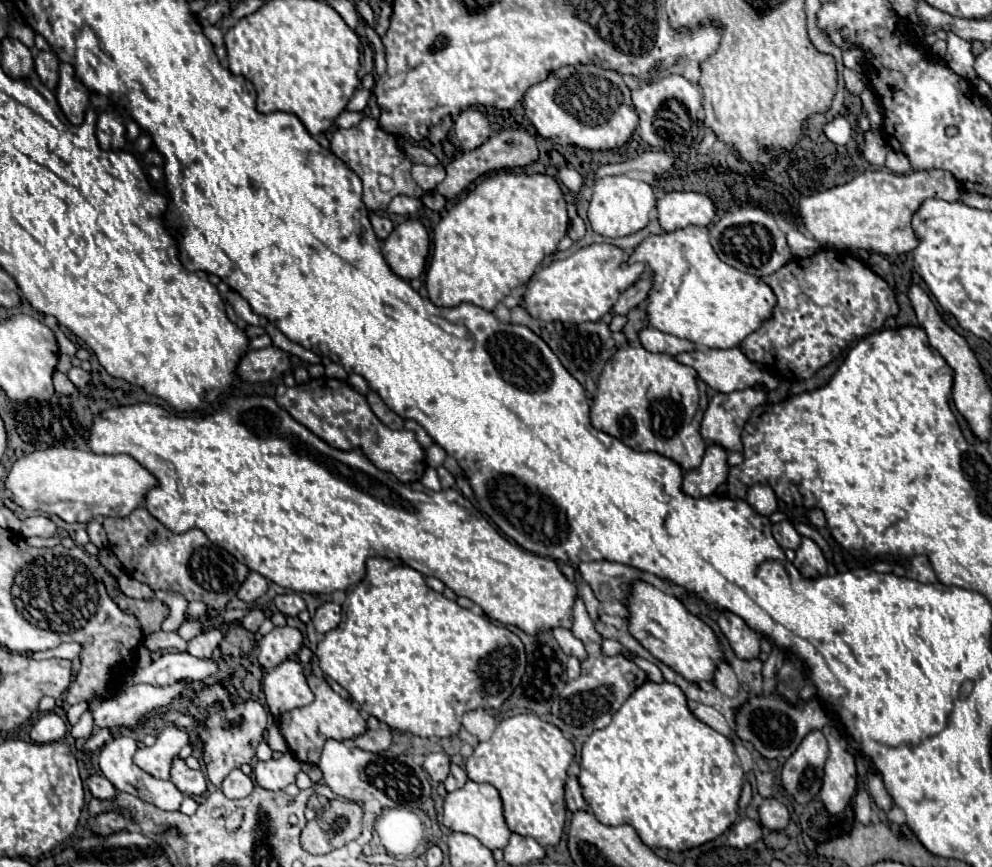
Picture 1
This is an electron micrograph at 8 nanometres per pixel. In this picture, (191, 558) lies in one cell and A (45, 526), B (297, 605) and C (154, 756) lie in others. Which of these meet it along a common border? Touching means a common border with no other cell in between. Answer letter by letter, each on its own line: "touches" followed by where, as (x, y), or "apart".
A: apart
B: apart
C: apart

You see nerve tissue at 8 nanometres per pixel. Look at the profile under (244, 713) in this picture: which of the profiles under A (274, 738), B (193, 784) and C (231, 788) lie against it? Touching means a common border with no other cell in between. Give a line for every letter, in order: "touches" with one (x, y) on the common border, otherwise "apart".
A: touches (266, 729)
B: touches (206, 776)
C: touches (228, 775)

